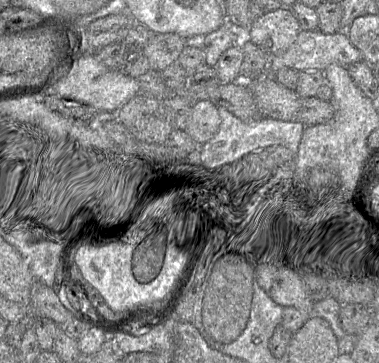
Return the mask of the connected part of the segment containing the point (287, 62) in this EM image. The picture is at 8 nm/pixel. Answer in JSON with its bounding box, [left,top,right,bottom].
[270,30,361,72]

